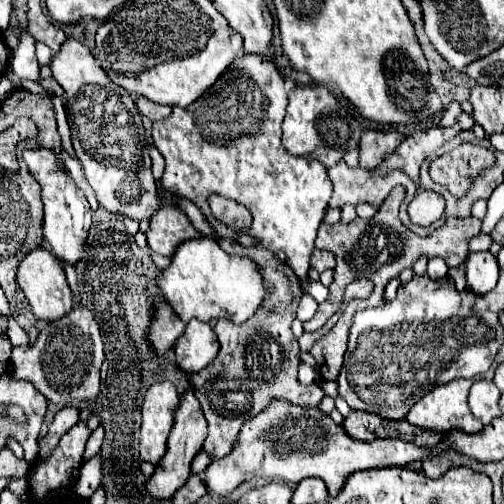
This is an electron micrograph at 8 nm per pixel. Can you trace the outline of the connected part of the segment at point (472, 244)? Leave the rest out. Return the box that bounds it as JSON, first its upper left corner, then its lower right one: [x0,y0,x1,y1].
[468,232,492,252]

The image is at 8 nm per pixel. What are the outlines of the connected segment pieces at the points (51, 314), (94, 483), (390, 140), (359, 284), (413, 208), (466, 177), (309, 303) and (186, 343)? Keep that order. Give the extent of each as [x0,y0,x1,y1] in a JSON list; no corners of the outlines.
[[18,248,74,322],[74,456,102,498],[360,130,402,170],[344,278,372,304],[408,192,444,226],[432,144,494,198],[298,294,318,322],[174,320,220,374]]

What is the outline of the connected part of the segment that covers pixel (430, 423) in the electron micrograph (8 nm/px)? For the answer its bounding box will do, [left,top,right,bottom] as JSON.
[406,378,482,434]

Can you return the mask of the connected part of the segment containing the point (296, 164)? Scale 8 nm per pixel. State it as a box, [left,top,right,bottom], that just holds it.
[152,54,332,280]

